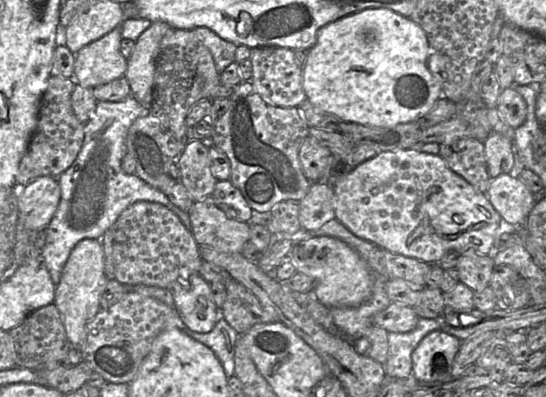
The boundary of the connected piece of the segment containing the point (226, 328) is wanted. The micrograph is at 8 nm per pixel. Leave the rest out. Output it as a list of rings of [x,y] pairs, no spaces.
[[[219,319],[209,333],[192,331],[185,324],[184,331],[186,335],[214,352],[227,378],[234,375],[235,345],[239,335],[224,319]]]

